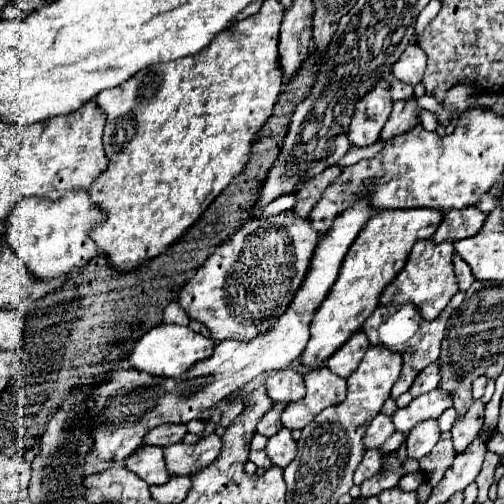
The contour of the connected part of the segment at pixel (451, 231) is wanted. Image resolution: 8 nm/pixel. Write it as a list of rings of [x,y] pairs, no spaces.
[[[470,206],[466,210],[448,210],[444,214],[442,224],[438,226],[436,234],[432,236],[432,240],[442,242],[442,240],[470,238],[480,232],[484,220],[486,220],[486,214],[482,210],[478,210],[476,206]]]

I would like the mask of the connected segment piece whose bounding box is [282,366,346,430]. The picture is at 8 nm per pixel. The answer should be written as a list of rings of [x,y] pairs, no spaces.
[[[326,366],[308,372],[308,374],[304,376],[304,382],[306,382],[306,390],[308,390],[306,398],[300,400],[300,402],[290,402],[290,404],[284,408],[284,412],[282,412],[282,424],[284,424],[284,428],[288,428],[288,430],[302,430],[302,428],[308,426],[324,408],[342,404],[344,398],[346,398],[346,380],[340,378],[340,376],[336,376],[336,374],[332,374]]]

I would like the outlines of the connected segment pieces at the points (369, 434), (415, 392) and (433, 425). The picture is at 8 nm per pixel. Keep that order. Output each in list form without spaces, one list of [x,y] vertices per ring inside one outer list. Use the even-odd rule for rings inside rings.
[[[378,414],[374,418],[374,422],[366,430],[366,442],[364,442],[364,446],[366,448],[380,448],[394,432],[396,432],[396,428],[394,428],[392,418],[386,416],[386,414]]]
[[[432,362],[430,366],[426,366],[418,378],[414,380],[414,386],[410,388],[410,394],[412,396],[420,396],[420,394],[426,394],[434,388],[438,388],[440,384],[440,368],[438,368],[438,362]]]
[[[424,420],[424,422],[420,422],[408,434],[408,440],[406,440],[408,456],[420,460],[422,456],[426,456],[434,448],[438,438],[440,438],[440,428],[438,428],[436,420]]]

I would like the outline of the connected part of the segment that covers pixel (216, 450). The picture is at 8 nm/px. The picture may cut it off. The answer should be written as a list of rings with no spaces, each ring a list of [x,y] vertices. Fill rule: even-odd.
[[[216,434],[208,436],[206,440],[198,442],[196,446],[188,444],[174,444],[164,448],[164,460],[166,468],[170,470],[172,476],[190,476],[214,462],[218,458],[222,448],[222,442]]]

